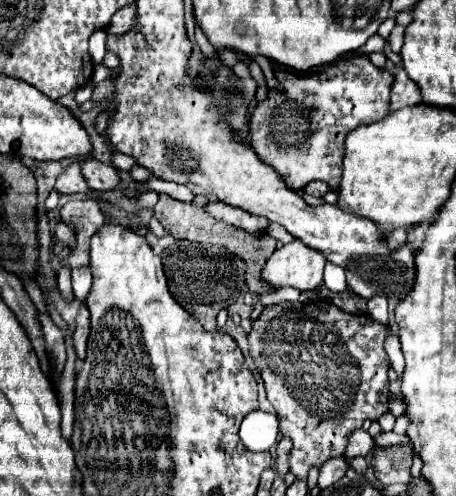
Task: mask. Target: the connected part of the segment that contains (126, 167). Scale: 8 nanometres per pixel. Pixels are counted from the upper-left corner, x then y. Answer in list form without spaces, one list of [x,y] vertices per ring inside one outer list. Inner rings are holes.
[[[114,153],[112,161],[114,161],[114,167],[120,171],[130,171],[136,165],[136,161],[132,161],[132,157],[128,157],[124,153]]]

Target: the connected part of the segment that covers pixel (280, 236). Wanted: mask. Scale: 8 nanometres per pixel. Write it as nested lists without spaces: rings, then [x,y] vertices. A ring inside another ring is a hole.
[[[270,223],[268,229],[266,229],[266,233],[272,235],[274,239],[282,241],[282,243],[290,243],[290,241],[292,241],[292,235],[290,235],[284,227],[280,227],[280,225],[276,225],[276,223]]]

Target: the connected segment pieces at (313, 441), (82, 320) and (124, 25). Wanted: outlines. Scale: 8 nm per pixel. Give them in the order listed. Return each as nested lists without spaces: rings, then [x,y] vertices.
[[[286,301],[286,303],[278,303],[278,305],[272,305],[272,307],[266,307],[262,311],[262,315],[252,323],[252,331],[248,333],[250,355],[252,355],[252,359],[256,363],[258,373],[264,379],[268,401],[276,409],[276,415],[278,415],[278,421],[280,421],[280,433],[284,437],[290,437],[292,439],[290,471],[296,477],[308,477],[308,473],[310,473],[312,467],[318,467],[320,469],[332,457],[344,457],[344,445],[348,445],[350,433],[356,431],[356,429],[360,429],[366,419],[376,421],[388,409],[388,383],[390,383],[388,381],[388,367],[390,367],[390,361],[388,361],[388,355],[384,351],[384,341],[386,341],[388,333],[390,331],[388,331],[386,325],[370,319],[366,313],[352,315],[352,313],[346,313],[346,311],[338,309],[336,305],[332,305],[328,301],[312,301],[312,303],[290,303],[290,301]]]
[[[82,303],[78,317],[76,317],[76,329],[74,329],[74,347],[76,347],[76,355],[84,359],[86,355],[86,343],[88,343],[88,335],[90,335],[90,313],[88,307]]]
[[[130,3],[130,5],[122,7],[120,11],[116,11],[116,15],[112,17],[106,31],[112,33],[112,35],[124,35],[132,29],[134,19],[136,19],[136,3]]]

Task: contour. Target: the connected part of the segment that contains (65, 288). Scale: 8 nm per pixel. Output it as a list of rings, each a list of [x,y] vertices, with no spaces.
[[[68,265],[60,267],[60,271],[58,271],[58,287],[60,287],[60,291],[62,291],[64,297],[72,297],[72,287],[70,287],[70,269],[68,269]]]

